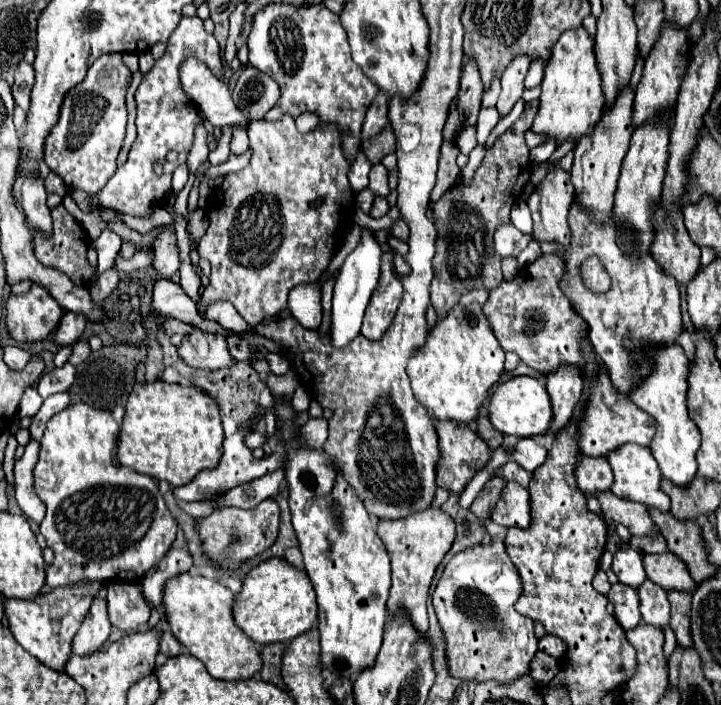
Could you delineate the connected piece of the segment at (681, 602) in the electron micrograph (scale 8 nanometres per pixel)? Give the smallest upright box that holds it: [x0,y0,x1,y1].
[668,589,692,647]

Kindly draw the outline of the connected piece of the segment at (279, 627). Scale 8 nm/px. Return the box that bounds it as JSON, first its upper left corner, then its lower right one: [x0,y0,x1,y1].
[232,557,316,643]

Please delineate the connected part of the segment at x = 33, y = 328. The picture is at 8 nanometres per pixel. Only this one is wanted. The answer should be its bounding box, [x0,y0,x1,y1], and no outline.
[6,285,62,343]

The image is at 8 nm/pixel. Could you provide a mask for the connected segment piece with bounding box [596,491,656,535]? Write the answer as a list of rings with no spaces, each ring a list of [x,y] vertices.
[[[600,491],[596,493],[596,499],[600,503],[600,511],[606,521],[618,521],[626,525],[632,535],[654,535],[656,533],[656,525],[652,523],[646,511],[646,505],[616,497],[612,491]]]

